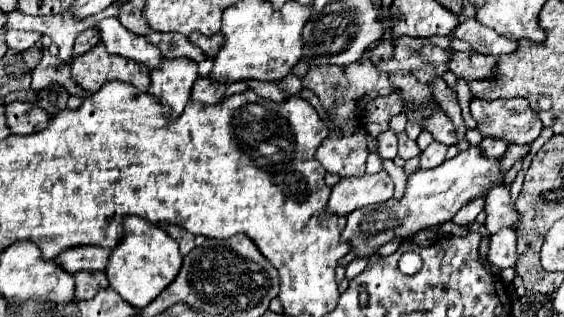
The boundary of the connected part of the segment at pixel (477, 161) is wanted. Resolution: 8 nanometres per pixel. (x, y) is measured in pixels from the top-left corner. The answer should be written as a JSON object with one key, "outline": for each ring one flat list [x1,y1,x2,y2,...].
{"outline":[[471,146,465,152,459,152,455,158,445,160,437,168,413,172,407,180,407,192,399,202,391,198,383,204,373,204,351,212,347,216,343,240,351,242,357,256,373,254,379,246,397,236,405,238,409,234,417,234,419,230,449,222,471,200,475,200,477,196,487,196,491,188,503,184,505,184,505,174,501,170,501,160,487,158,481,154,479,146]]}

